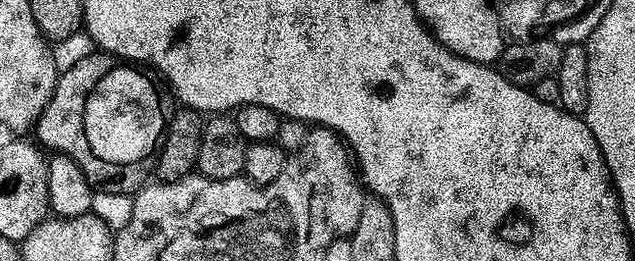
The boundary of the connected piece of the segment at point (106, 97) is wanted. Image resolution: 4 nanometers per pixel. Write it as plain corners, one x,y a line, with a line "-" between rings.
118,65
114,72
107,73
107,77
103,77
101,87
98,87
93,99
90,99
88,115
84,117
89,130
91,149
100,158
104,158
106,161
115,161
118,167
124,162
142,158
150,149
160,148
165,128
169,126
170,96
167,94
166,88
156,78
151,81
151,87
145,83
145,78
140,66
133,65
133,73
129,73
129,65

